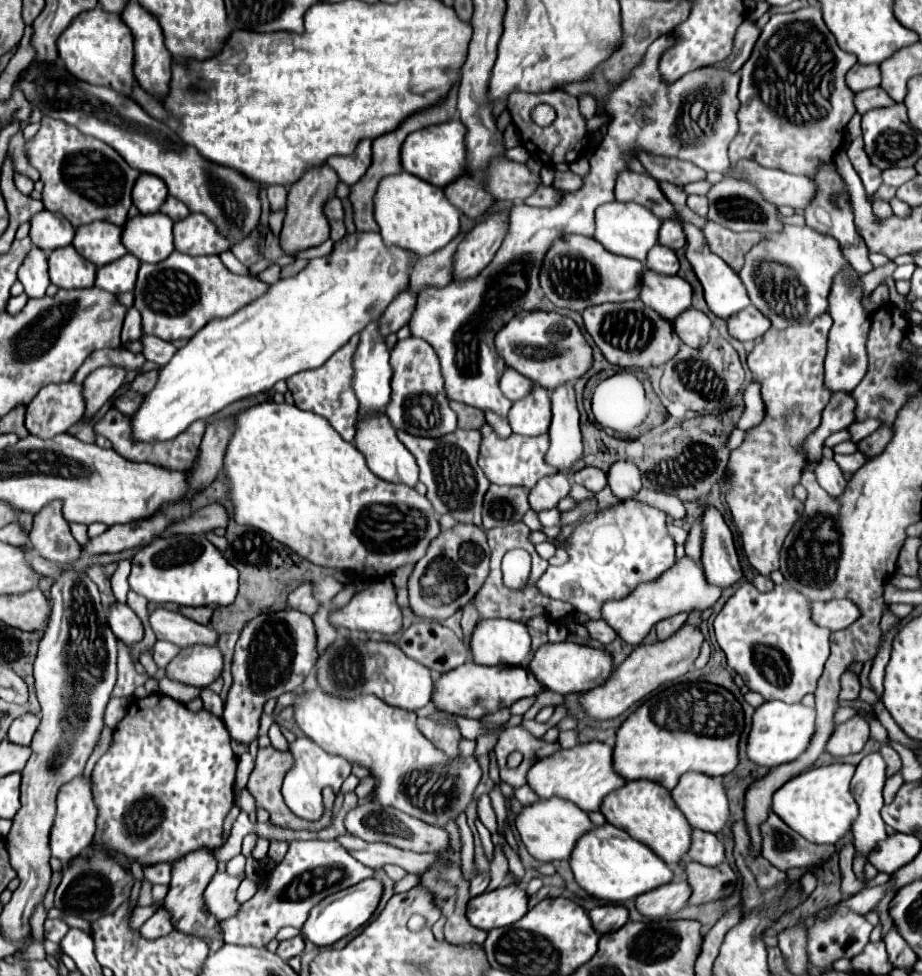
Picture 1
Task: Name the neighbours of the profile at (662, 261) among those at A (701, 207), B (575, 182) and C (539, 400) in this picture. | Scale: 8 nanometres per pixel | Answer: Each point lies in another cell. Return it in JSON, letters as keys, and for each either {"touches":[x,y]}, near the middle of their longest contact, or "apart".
{"A":"apart","B":"apart","C":"apart"}

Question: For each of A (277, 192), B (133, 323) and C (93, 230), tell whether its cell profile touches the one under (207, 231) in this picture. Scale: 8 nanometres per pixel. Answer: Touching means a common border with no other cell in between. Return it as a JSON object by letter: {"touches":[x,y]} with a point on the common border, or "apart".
{"A":"apart","B":"apart","C":"apart"}

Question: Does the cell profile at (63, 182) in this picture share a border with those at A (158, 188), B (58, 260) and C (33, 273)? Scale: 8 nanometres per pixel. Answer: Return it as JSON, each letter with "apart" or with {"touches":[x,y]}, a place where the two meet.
{"A":{"touches":[133,187]},"B":"apart","C":"apart"}

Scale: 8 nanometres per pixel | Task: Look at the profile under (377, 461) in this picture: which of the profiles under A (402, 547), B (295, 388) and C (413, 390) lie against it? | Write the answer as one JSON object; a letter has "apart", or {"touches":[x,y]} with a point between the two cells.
{"A":{"touches":[375,474]},"B":{"touches":[354,428]},"C":{"touches":[389,420]}}

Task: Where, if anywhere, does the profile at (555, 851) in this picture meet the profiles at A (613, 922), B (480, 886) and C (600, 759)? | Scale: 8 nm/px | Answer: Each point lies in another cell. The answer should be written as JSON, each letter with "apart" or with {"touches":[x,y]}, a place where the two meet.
{"A":"apart","B":"apart","C":{"touches":[566,800]}}

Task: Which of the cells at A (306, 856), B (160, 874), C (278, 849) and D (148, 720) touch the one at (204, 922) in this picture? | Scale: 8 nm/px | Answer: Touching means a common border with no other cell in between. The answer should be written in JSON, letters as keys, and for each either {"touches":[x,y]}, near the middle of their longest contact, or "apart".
{"A":{"touches":[222,932]},"B":{"touches":[171,874]},"C":"apart","D":{"touches":[192,852]}}

